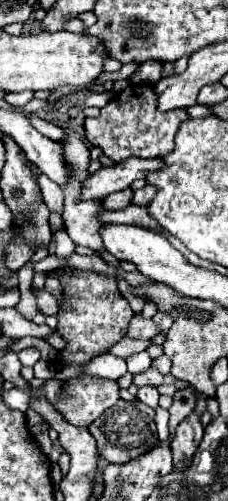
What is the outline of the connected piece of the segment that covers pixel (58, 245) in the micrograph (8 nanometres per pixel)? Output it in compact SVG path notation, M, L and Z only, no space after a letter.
M65 228L55 230L53 238L55 238L55 256L57 256L57 258L65 260L65 258L69 258L71 254L75 254L75 242L71 242L71 238L69 238L69 234L67 234Z

